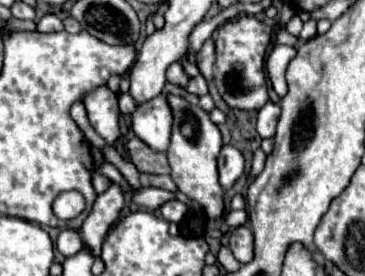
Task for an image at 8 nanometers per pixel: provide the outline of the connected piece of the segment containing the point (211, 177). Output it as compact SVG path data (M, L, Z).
M168 94L168 102L174 114L172 140L166 150L172 168L172 180L176 182L180 192L184 192L192 202L198 202L204 208L208 220L220 220L224 216L224 190L218 182L218 168L216 168L216 158L222 148L220 130L210 120L208 112L204 112L198 106L192 106L184 98Z

